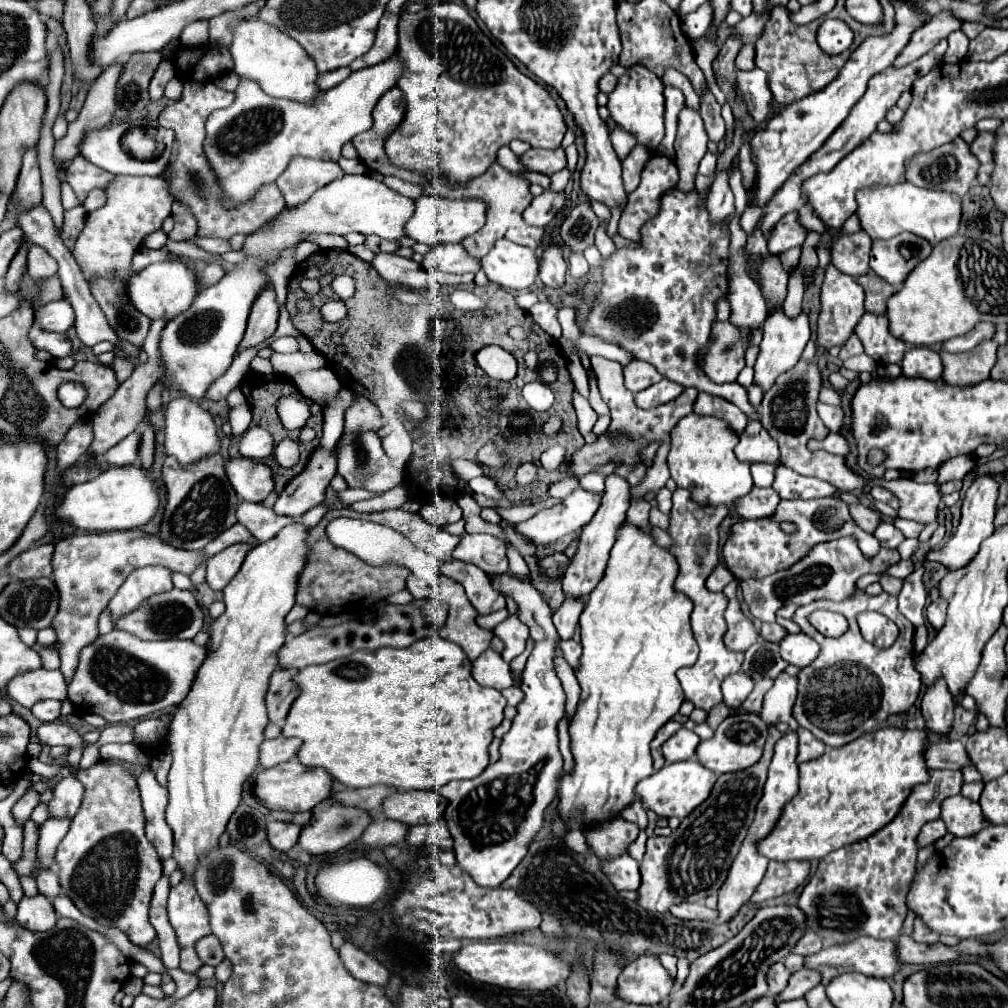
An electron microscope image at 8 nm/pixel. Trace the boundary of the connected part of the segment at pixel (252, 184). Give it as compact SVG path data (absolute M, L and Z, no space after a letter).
M394 52L394 56L376 66L352 72L338 86L320 90L312 104L276 100L268 96L258 82L240 78L232 106L210 114L204 142L204 152L222 182L228 204L250 200L262 184L274 182L296 156L338 162L342 146L372 126L376 102L398 84L402 74L404 62L398 52Z

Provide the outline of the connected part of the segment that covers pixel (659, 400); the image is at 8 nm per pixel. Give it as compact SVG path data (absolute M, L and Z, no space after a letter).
M662 378L658 384L654 384L654 386L646 388L646 390L642 390L642 392L638 392L634 396L634 402L642 410L650 410L650 408L656 408L660 404L666 404L666 402L674 400L676 396L682 394L682 390L684 388L680 384L674 384L674 382L666 380L666 378Z

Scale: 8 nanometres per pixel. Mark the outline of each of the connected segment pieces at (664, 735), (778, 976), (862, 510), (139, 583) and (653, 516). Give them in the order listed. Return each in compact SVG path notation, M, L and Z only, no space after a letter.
M670 720L670 722L666 722L660 730L658 730L658 734L656 734L656 738L652 740L652 748L660 748L674 732L678 732L682 728L682 724L680 722L674 722L674 720Z
M782 962L776 964L774 968L770 968L770 972L768 972L768 988L770 988L768 992L770 992L770 996L776 998L778 994L782 994L788 978L790 978L790 972L784 968Z
M862 504L850 506L850 514L852 514L852 518L856 520L856 524L858 524L862 530L870 532L870 534L872 534L872 532L878 528L878 524L882 522L882 516L880 516L876 510L866 508L866 506L862 506Z
M146 566L146 568L134 570L108 604L112 622L140 608L144 600L148 600L150 596L172 590L174 586L172 586L170 574L172 572L162 566Z
M652 507L649 512L649 523L651 526L662 528L664 531L668 531L670 516L666 515L658 510L656 507Z

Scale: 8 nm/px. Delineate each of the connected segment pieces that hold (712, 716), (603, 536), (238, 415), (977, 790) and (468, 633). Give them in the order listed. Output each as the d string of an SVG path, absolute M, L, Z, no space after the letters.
M720 702L720 704L716 704L710 712L708 712L708 724L712 726L712 728L716 728L724 718L728 718L730 716L730 708L726 708L726 704L724 702Z
M614 474L606 476L606 490L602 496L602 504L598 508L598 512L594 514L594 518L582 526L580 534L578 534L578 548L572 556L572 562L568 566L568 570L562 576L562 588L566 596L588 596L596 584L600 582L600 578L604 576L604 568L610 556L610 548L616 542L616 534L618 528L626 522L626 510L628 510L628 496L630 496L630 484L624 478L618 478Z
M240 406L240 408L230 410L228 418L230 418L230 426L232 426L232 436L242 436L250 426L252 414L250 414L248 406Z
M974 782L974 784L964 784L962 786L962 796L978 802L980 794L982 794L982 788L984 788L984 782Z
M442 578L440 580L440 594L438 598L448 604L448 620L444 628L438 630L438 634L444 640L450 640L458 644L470 660L480 656L484 650L490 648L490 630L482 630L474 624L476 610L470 604L470 600L464 594L464 588L452 580L452 578Z

